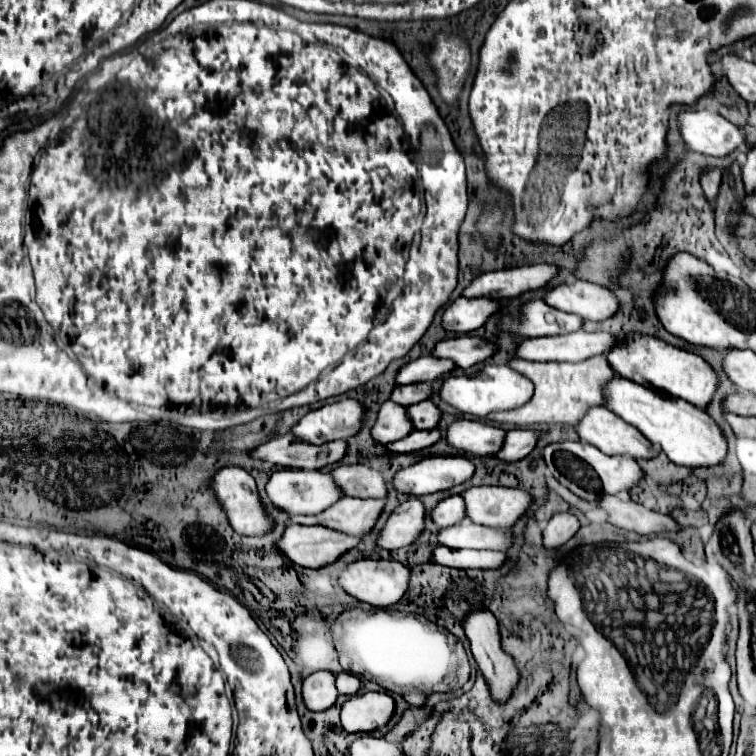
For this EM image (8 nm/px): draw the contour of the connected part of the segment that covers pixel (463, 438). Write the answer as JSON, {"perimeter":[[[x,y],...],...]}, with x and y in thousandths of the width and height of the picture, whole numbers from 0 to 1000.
{"perimeter":[[[620,554],[602,557],[599,562],[591,565],[589,573],[591,573],[591,583],[599,591],[618,597],[628,604],[657,602],[668,583],[665,567],[636,560],[636,557],[620,557]]]}

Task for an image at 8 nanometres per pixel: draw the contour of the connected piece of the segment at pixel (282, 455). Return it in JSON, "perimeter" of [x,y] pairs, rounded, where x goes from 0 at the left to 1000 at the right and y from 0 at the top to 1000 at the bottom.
{"perimeter":[[[382,573],[343,589],[332,602],[337,607],[348,607],[361,615],[374,615],[385,620],[427,620],[451,610],[459,602],[459,594],[462,589],[456,581],[433,589],[411,589]]]}

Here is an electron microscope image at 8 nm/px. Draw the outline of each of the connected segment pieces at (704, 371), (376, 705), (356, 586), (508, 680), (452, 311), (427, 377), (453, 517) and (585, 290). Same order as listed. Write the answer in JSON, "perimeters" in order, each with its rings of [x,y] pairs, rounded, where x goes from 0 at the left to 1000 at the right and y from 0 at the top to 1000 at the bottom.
{"perimeters":[[[[829,443],[813,462],[808,462],[803,475],[806,475],[806,483],[821,499],[832,504],[843,504],[845,509],[853,509],[856,515],[869,515],[872,520],[901,525],[927,541],[933,541],[940,533],[943,520],[951,512],[951,499],[946,488],[930,472],[925,472],[917,464],[890,459],[869,446]]],[[[512,917],[467,919],[451,938],[451,956],[459,970],[491,970],[507,964],[522,943],[522,925]]],[[[478,739],[464,745],[451,758],[451,763],[446,766],[446,774],[451,774],[462,787],[472,790],[480,798],[488,798],[493,803],[517,803],[536,787],[536,779],[541,779],[541,763],[544,763],[544,753],[528,742]]],[[[628,806],[618,813],[618,819],[612,821],[612,829],[615,829],[618,845],[623,851],[623,861],[628,866],[628,874],[644,901],[644,911],[649,917],[649,925],[655,930],[673,927],[673,922],[679,919],[679,911],[684,911],[684,906],[687,906],[687,890],[684,890],[684,880],[681,880],[679,869],[673,869],[673,864],[668,864],[663,858],[663,840],[660,840],[657,819],[644,806]]],[[[607,393],[602,396],[586,417],[586,433],[591,438],[604,440],[623,440],[642,430],[647,419],[663,411],[665,401],[660,396],[647,393]]],[[[573,470],[565,472],[554,472],[544,480],[538,480],[536,485],[530,485],[530,491],[525,493],[525,507],[528,509],[538,509],[538,507],[557,507],[557,504],[575,504],[589,493],[602,491],[604,483],[599,483],[594,475],[581,475]]],[[[599,655],[591,657],[589,663],[583,663],[575,673],[573,673],[573,689],[581,697],[594,697],[594,694],[604,694],[615,687],[615,663],[610,655]]],[[[779,372],[737,377],[718,396],[734,409],[761,414],[776,425],[798,425],[819,409],[819,396],[811,385]]]]}

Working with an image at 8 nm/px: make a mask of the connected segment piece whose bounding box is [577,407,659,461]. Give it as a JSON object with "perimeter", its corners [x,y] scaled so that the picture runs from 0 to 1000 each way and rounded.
{"perimeter":[[[782,538],[766,557],[763,573],[800,602],[824,602],[843,610],[872,602],[872,594],[843,565],[827,560],[800,538]]]}

